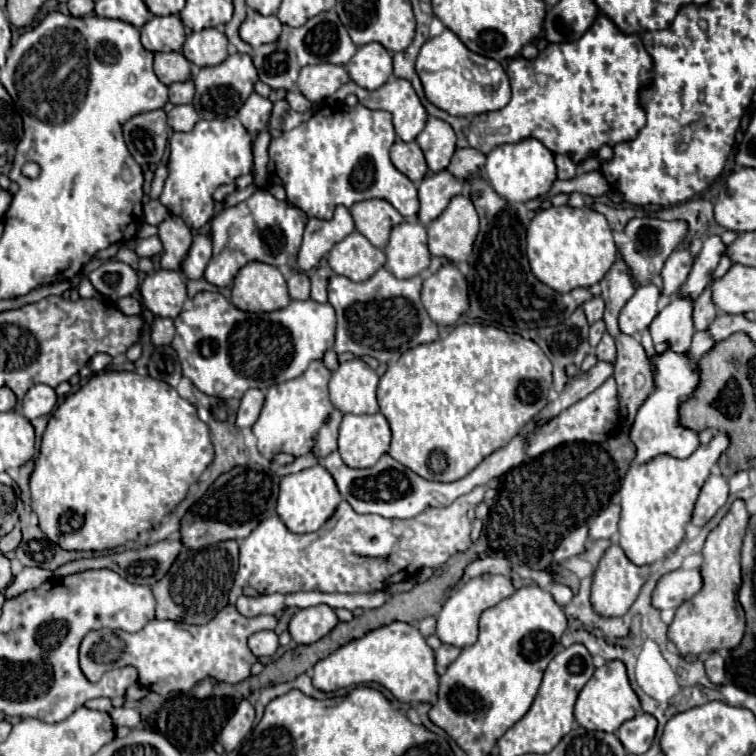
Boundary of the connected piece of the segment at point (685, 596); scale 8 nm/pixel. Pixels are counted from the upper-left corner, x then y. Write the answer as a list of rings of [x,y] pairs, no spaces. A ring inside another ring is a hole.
[[[675,570],[665,574],[653,592],[653,606],[663,608],[679,608],[683,602],[691,600],[703,586],[703,578],[699,570]]]

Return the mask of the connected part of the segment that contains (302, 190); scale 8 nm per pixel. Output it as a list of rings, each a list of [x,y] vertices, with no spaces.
[[[327,104],[311,120],[271,140],[271,178],[285,188],[287,200],[309,218],[331,220],[337,206],[351,208],[369,198],[387,200],[405,218],[415,218],[419,212],[417,188],[389,158],[389,148],[395,142],[391,118],[389,112],[369,110],[363,104],[353,108],[347,104]]]

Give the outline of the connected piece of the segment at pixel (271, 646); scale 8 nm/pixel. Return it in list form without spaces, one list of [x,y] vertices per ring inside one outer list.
[[[263,630],[263,632],[257,632],[249,638],[249,650],[255,656],[273,656],[277,652],[277,648],[279,648],[279,642],[277,642],[275,632]]]

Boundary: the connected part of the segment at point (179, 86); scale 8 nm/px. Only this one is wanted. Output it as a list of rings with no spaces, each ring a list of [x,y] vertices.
[[[185,80],[185,82],[175,82],[169,86],[169,100],[173,104],[191,104],[195,96],[195,84],[193,80]]]

